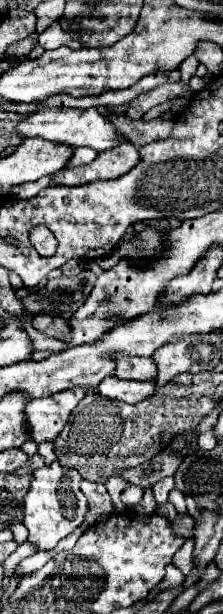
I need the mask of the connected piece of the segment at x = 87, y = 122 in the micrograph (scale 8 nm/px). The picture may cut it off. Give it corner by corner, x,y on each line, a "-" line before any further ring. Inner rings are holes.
52,107
52,109
40,109
28,117
24,117
22,121
18,121
16,131
22,139
28,137
40,137
46,141
56,141
56,143
68,143
74,147
86,145
92,147
96,151
106,151
118,145
116,141
116,131
112,127
112,123
100,115
94,107
92,109
66,109
66,107

